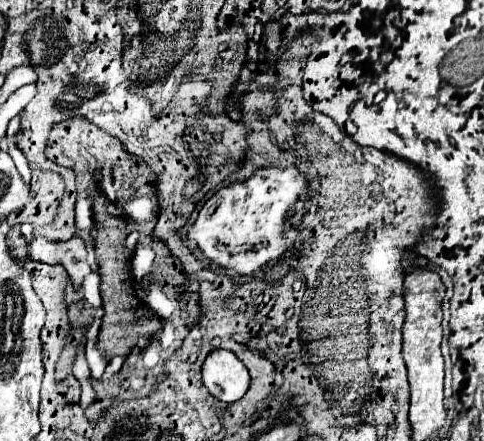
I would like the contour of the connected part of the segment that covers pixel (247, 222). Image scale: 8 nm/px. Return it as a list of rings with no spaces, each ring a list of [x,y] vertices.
[[[291,166],[291,168],[263,168],[263,170],[257,170],[255,176],[251,176],[247,182],[231,184],[231,186],[219,190],[213,198],[209,198],[205,202],[205,206],[201,208],[193,228],[189,230],[189,238],[197,242],[199,250],[211,262],[217,262],[223,268],[235,270],[239,276],[253,274],[263,264],[267,264],[273,258],[279,258],[285,250],[289,250],[291,244],[301,234],[301,230],[297,230],[293,226],[291,228],[285,226],[285,212],[305,196],[307,196],[307,180],[299,174],[299,170],[295,166]]]

